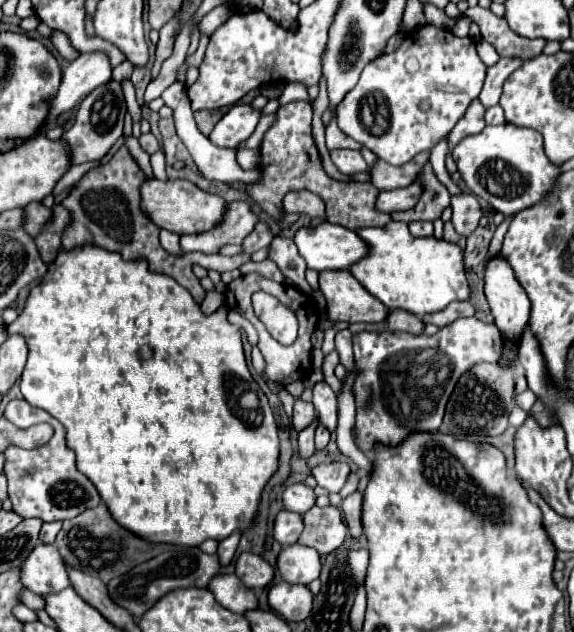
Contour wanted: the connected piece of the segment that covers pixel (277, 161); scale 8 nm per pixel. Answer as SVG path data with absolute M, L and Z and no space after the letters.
M291 101L287 105L281 105L277 111L277 121L271 125L271 129L265 133L261 143L261 163L265 169L263 179L257 185L243 185L233 183L235 187L247 191L255 203L263 207L265 213L279 217L283 209L283 197L287 191L299 191L307 189L317 193L321 199L325 199L325 211L327 221L343 225L347 229L361 229L361 227L381 227L391 221L387 213L381 213L375 209L377 193L379 189L371 183L339 183L331 179L323 169L319 167L319 153L311 137L311 117L313 109L307 101Z

